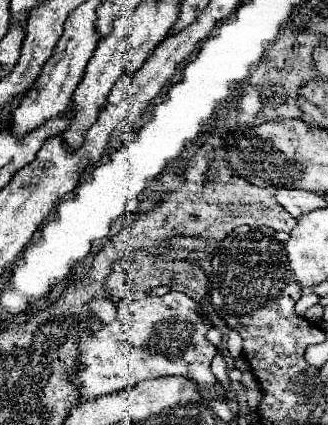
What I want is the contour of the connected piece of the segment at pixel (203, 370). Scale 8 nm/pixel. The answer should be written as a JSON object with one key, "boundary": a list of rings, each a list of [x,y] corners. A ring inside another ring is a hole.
{"boundary":[[[168,292],[164,296],[146,296],[136,302],[120,302],[118,316],[92,338],[82,338],[80,370],[76,382],[84,400],[120,392],[144,380],[162,376],[184,376],[200,386],[214,386],[216,376],[210,370],[212,358],[218,354],[216,346],[206,340],[212,322],[202,316],[202,308],[182,292]]]}

